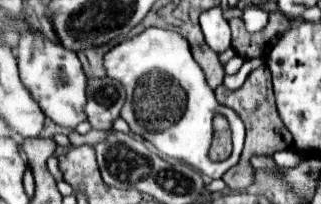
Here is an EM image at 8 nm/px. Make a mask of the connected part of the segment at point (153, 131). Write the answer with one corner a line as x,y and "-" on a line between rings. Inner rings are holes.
149,27
107,51
105,69
107,77
125,85
127,101
121,109
121,117
129,123
131,133
153,143
159,153
185,161
211,179
221,179
221,175
239,161
245,139
243,121
231,109
217,103
215,93
205,83
205,75
193,59
189,41
185,41
185,37
169,29
-
217,113
227,117
233,133
233,153
221,163
215,163
207,157
213,137
211,121

